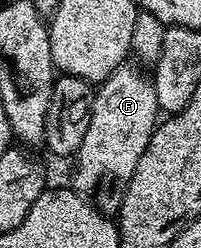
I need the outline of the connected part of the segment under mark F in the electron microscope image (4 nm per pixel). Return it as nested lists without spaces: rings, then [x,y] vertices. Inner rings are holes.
[[[125,62],[100,81],[92,97],[90,127],[74,157],[76,169],[70,186],[105,214],[119,213],[130,178],[138,170],[138,158],[142,158],[158,123],[155,83],[139,70],[135,63]]]

